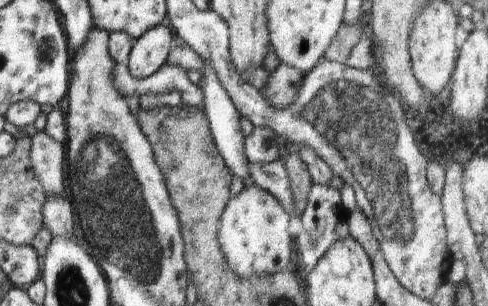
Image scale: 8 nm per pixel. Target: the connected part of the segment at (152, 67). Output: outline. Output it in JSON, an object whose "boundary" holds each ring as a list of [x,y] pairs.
{"boundary":[[[166,23],[147,30],[135,41],[129,54],[127,69],[136,79],[155,73],[168,64],[172,41],[172,28]]]}

